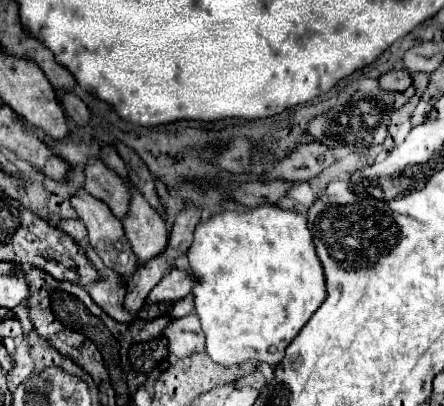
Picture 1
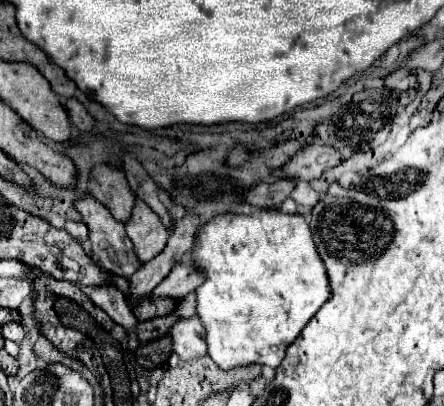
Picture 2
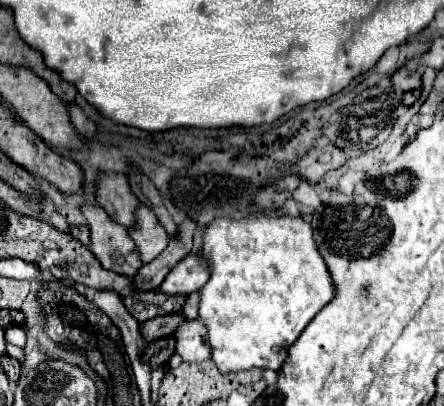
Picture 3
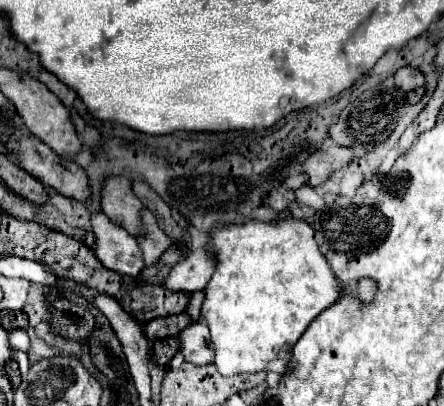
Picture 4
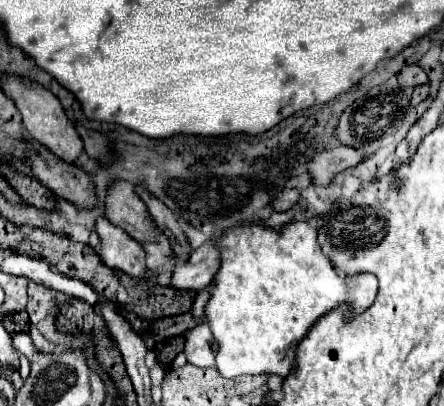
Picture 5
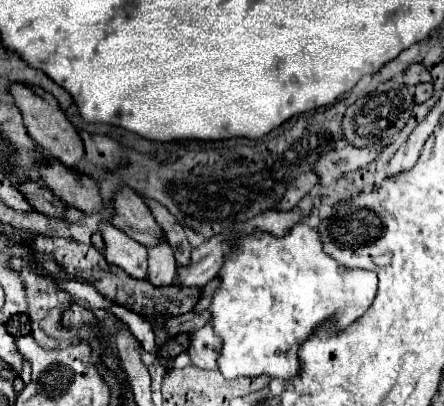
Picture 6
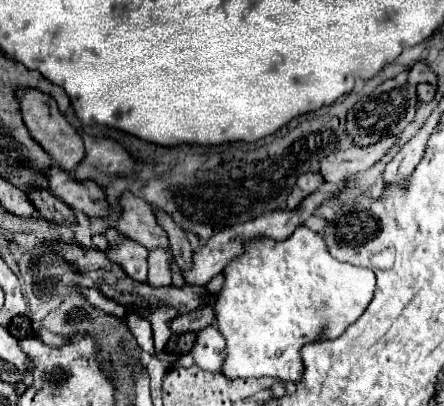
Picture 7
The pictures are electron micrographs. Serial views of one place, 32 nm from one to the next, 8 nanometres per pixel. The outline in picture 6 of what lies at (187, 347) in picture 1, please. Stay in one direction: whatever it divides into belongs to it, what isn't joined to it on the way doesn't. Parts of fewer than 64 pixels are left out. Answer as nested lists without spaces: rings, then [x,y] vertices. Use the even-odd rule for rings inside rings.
[[[206,324],[190,334],[190,344],[186,354],[190,362],[198,368],[216,368],[216,354],[220,352],[220,340],[216,340],[212,326]]]

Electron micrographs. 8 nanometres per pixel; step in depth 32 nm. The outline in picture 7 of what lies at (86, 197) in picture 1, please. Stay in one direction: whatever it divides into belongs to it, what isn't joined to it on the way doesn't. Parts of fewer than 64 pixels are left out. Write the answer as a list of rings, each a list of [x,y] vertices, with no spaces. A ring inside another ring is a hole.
[[[108,228],[104,232],[106,240],[108,240],[108,250],[106,256],[110,262],[120,264],[124,268],[124,272],[128,276],[132,276],[138,282],[146,282],[146,272],[148,272],[148,264],[146,264],[146,256],[148,250],[144,246],[140,246],[138,242],[132,242],[130,238],[122,236],[118,230]]]

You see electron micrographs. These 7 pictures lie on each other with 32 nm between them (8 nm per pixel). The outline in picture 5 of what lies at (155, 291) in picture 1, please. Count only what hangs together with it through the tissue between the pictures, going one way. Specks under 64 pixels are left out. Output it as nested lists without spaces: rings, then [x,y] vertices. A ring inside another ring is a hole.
[[[210,240],[204,246],[190,252],[190,258],[186,262],[176,262],[170,288],[176,290],[202,290],[212,282],[212,276],[218,270],[218,254],[216,242]]]

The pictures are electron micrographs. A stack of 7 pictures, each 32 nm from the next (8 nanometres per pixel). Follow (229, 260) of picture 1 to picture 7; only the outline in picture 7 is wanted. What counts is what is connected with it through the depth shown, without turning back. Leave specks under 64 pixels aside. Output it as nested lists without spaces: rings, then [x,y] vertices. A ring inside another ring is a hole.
[[[298,226],[286,240],[254,238],[244,242],[244,254],[234,256],[226,268],[224,286],[214,298],[216,330],[226,340],[226,358],[222,362],[222,374],[226,378],[280,378],[284,382],[296,382],[302,376],[300,348],[318,338],[340,336],[370,304],[376,290],[376,276],[372,270],[356,268],[336,262],[326,248],[320,234],[308,226]]]

